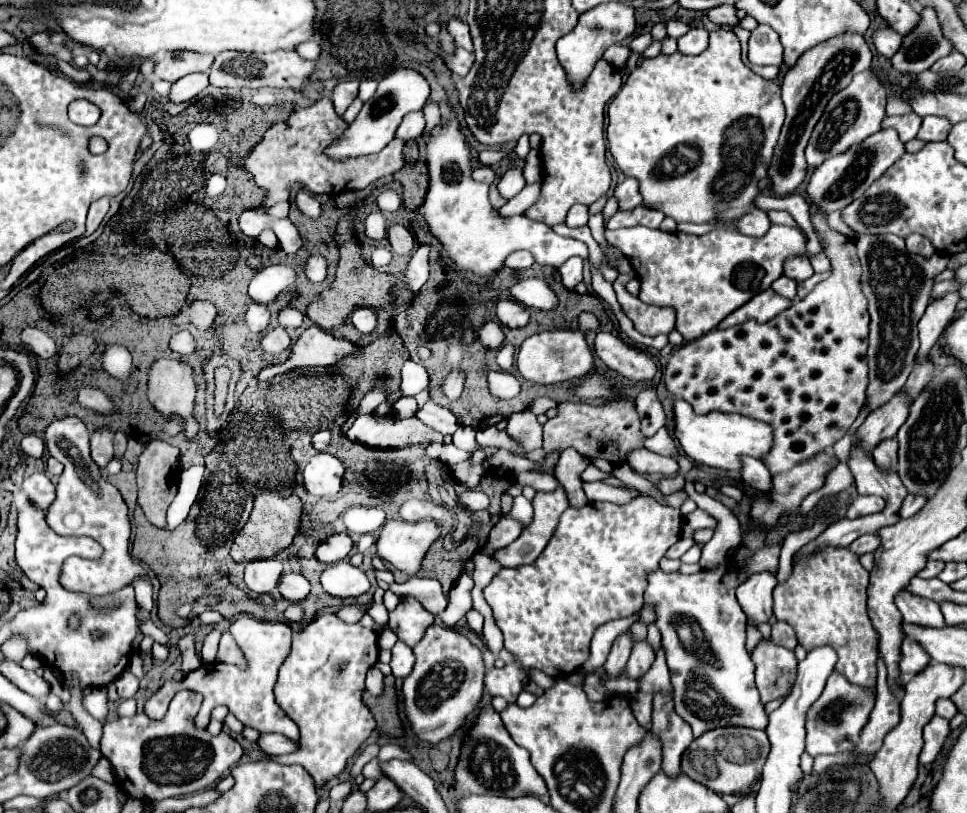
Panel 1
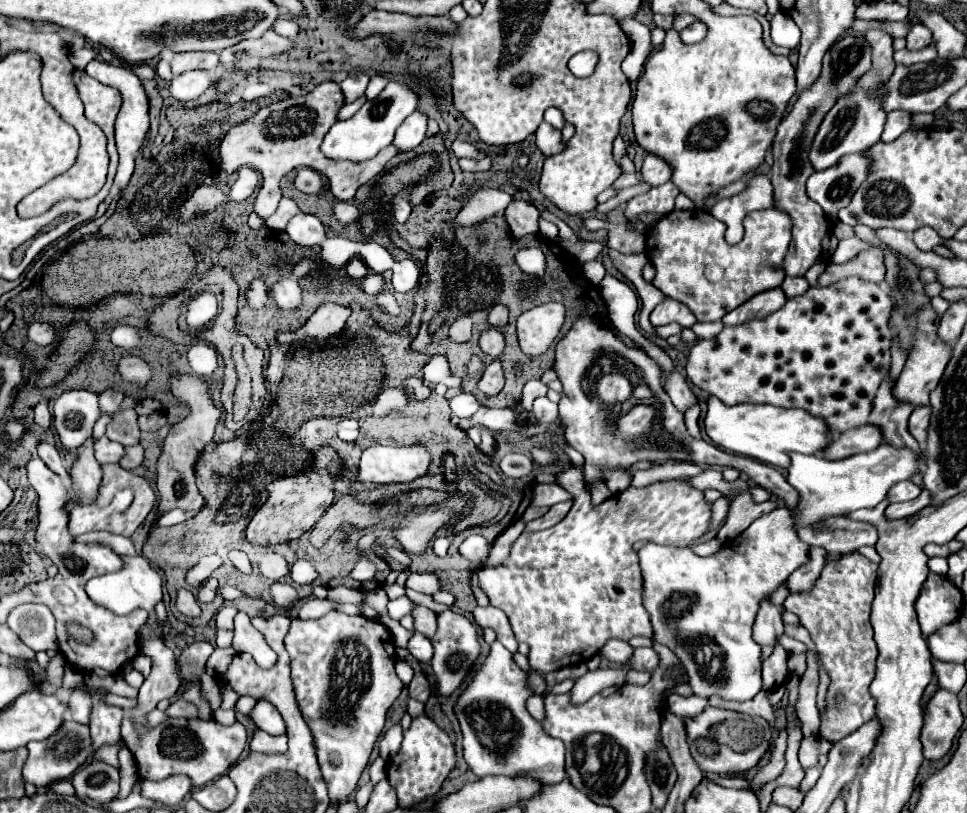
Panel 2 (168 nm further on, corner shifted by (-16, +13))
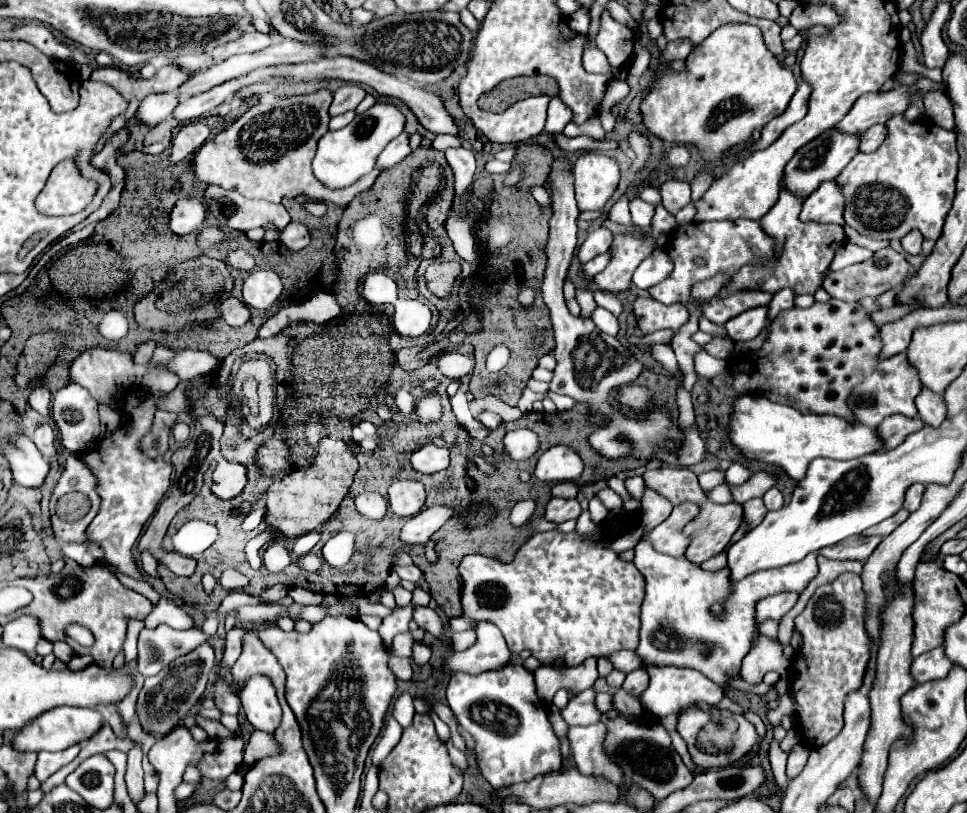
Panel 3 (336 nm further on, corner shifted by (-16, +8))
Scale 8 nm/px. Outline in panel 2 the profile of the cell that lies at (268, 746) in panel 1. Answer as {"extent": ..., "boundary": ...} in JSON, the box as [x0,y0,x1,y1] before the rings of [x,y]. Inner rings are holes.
{"extent":[250,700,286,736],"boundary":[[[260,700],[260,702],[254,706],[250,718],[256,722],[256,726],[258,726],[260,730],[264,730],[264,732],[268,732],[268,734],[272,734],[272,736],[282,736],[282,734],[286,734],[286,724],[284,724],[280,712],[278,712],[272,704],[266,704],[266,700]]]}

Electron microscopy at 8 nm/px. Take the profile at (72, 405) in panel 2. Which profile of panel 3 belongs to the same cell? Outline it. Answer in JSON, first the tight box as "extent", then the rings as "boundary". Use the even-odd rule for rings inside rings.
{"extent":[52,383,100,451],"boundary":[[[68,383],[66,387],[58,389],[52,397],[52,419],[60,431],[60,441],[62,445],[70,451],[84,451],[86,447],[92,445],[92,441],[98,439],[100,435],[100,421],[98,421],[98,403],[96,399],[90,397],[88,389],[76,385],[76,383]]]}

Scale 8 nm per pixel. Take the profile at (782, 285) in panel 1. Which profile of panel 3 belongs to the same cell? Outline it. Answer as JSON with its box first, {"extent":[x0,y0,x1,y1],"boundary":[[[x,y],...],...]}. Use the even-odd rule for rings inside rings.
{"extent":[768,289,794,321],"boundary":[[[782,289],[780,293],[776,293],[768,305],[768,321],[776,319],[776,315],[780,311],[786,311],[786,309],[792,309],[794,307],[794,293],[790,289]]]}

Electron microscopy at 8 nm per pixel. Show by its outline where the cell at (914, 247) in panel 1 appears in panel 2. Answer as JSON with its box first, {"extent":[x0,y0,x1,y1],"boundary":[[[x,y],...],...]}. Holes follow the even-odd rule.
{"extent":[914,226,944,252],"boundary":[[[924,226],[914,232],[914,244],[924,252],[932,252],[934,248],[944,246],[944,238],[936,230],[932,230],[930,226]]]}

